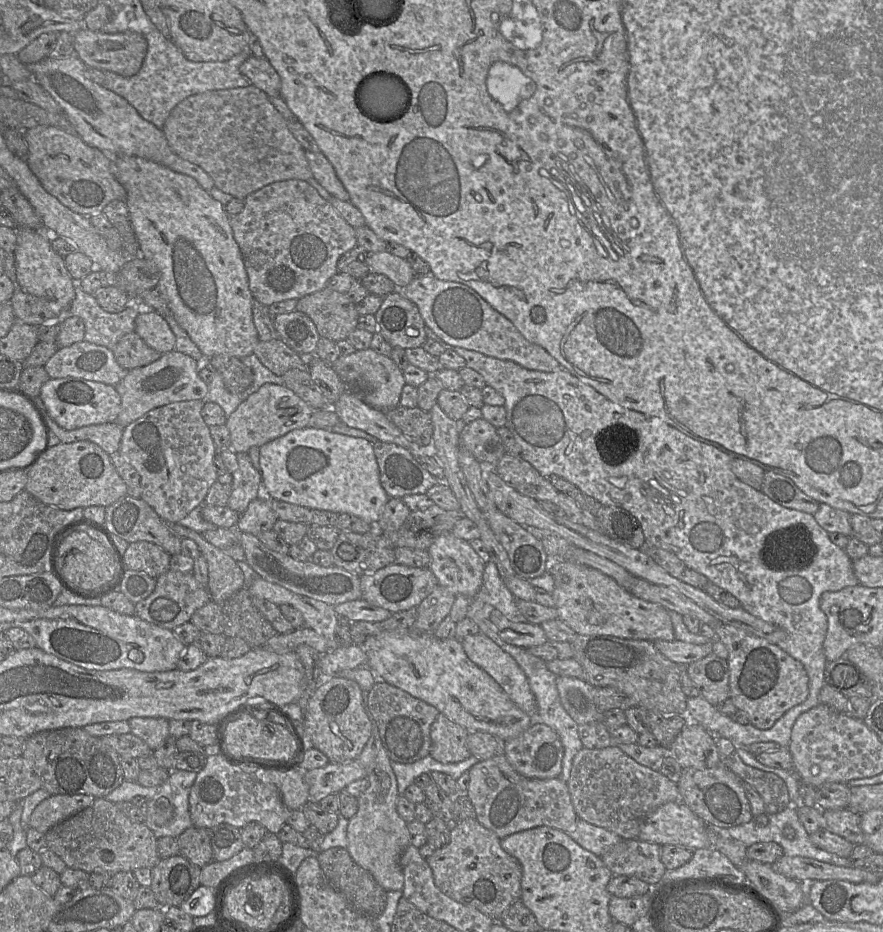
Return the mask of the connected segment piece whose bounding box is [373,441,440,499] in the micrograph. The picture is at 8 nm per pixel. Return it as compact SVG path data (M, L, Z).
M377 441L373 449L381 485L390 498L401 499L407 495L426 494L440 482L406 448Z

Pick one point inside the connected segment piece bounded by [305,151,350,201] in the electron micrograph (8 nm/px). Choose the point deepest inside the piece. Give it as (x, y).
(323, 171)

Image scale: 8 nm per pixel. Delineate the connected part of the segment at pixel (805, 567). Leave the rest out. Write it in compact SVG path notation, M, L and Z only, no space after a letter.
M453 346L451 350L462 356L466 361L466 366L477 371L483 376L488 386L493 387L500 393L504 399L504 407L506 409L506 424L505 426L512 432L515 440L521 447L520 456L529 462L539 473L545 478L556 475L574 484L583 494L586 494L597 500L602 506L617 506L631 513L641 524L646 546L654 546L674 553L687 567L703 574L713 584L723 588L724 590L735 596L741 603L741 607L752 615L762 619L765 622L771 623L785 631L785 639L778 643L785 652L801 662L804 666L809 678L809 695L807 699L798 704L776 721L776 723L767 730L760 730L751 724L742 725L735 722L731 717L720 713L715 706L710 704L701 695L698 697L687 698L686 716L692 721L702 725L715 737L725 737L733 742L738 748L737 752L741 760L751 767L773 773L780 777L786 784L789 797L793 806L801 804L801 782L793 771L785 771L782 769L766 766L758 762L754 755L748 751L748 747L757 742L775 742L782 748L788 748L792 728L796 719L804 712L816 707L819 704L819 693L824 685L824 671L826 667L826 656L824 653L823 642L828 629L828 620L826 614L820 608L820 596L825 591L839 591L849 586L856 586L859 581L854 573L853 564L846 551L834 544L829 536L829 533L823 529L814 516L809 513L786 508L765 495L760 490L755 490L751 486L741 482L733 473L730 465L730 454L735 454L725 448L710 442L706 439L701 439L695 436L686 434L679 429L665 423L659 418L645 415L641 412L624 408L606 398L604 395L595 390L592 386L580 381L573 374L561 368L554 372L542 372L537 370L526 369L519 364L501 360L491 356L486 356L480 352L468 350L465 348Z

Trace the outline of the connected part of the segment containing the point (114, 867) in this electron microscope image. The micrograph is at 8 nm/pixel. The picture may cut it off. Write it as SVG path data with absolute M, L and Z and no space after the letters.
M105 797L95 798L92 805L60 822L45 833L47 849L56 854L68 868L88 874L106 871L116 874L156 866L160 857L158 839L144 822L135 822Z

